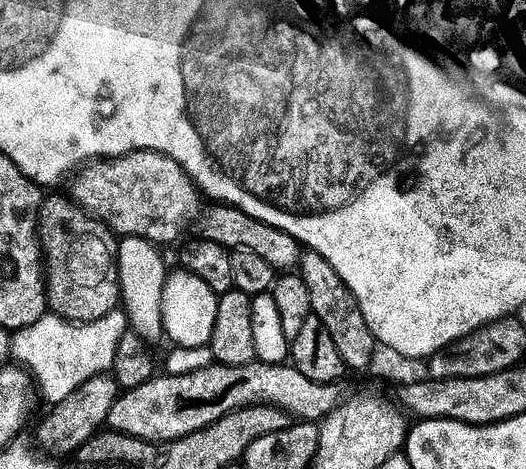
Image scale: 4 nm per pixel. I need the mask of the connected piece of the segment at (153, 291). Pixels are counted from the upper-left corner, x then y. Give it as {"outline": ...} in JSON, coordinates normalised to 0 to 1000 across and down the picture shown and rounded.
{"outline":[[[268,505],[236,507],[222,525],[226,595],[230,597],[230,650],[243,676],[243,699],[262,710],[274,727],[297,731],[314,719],[310,689],[310,612],[317,588],[308,533]]]}

